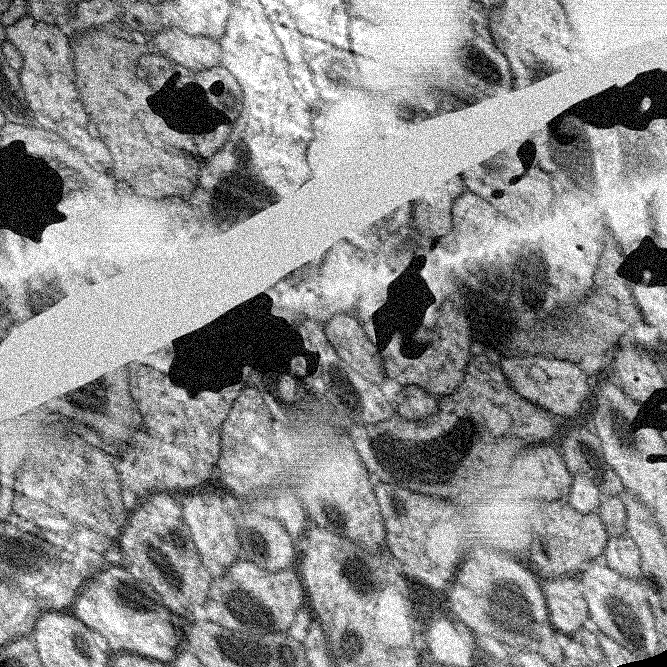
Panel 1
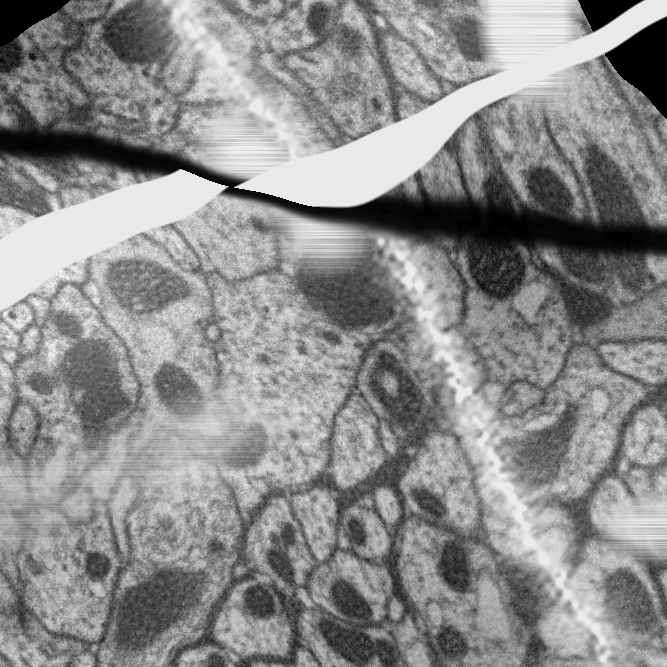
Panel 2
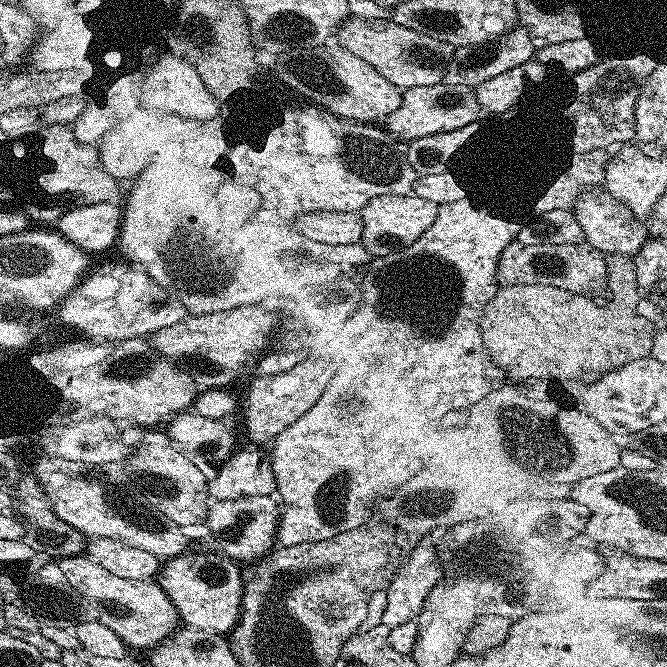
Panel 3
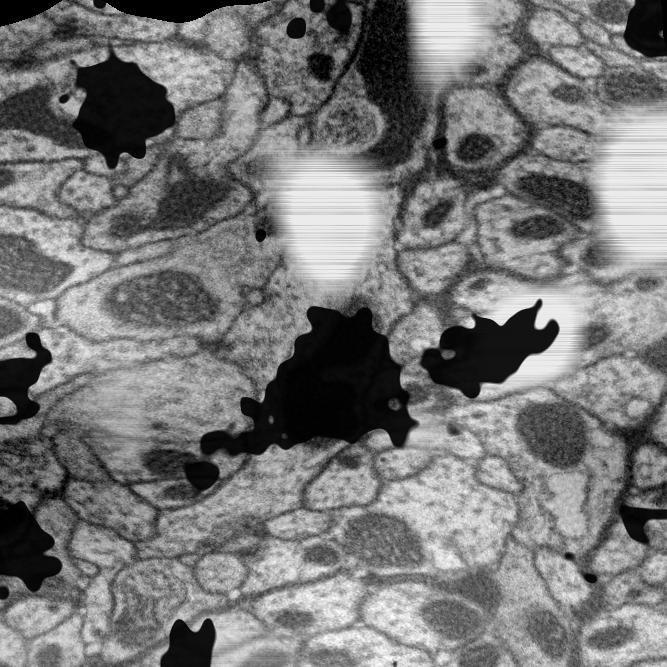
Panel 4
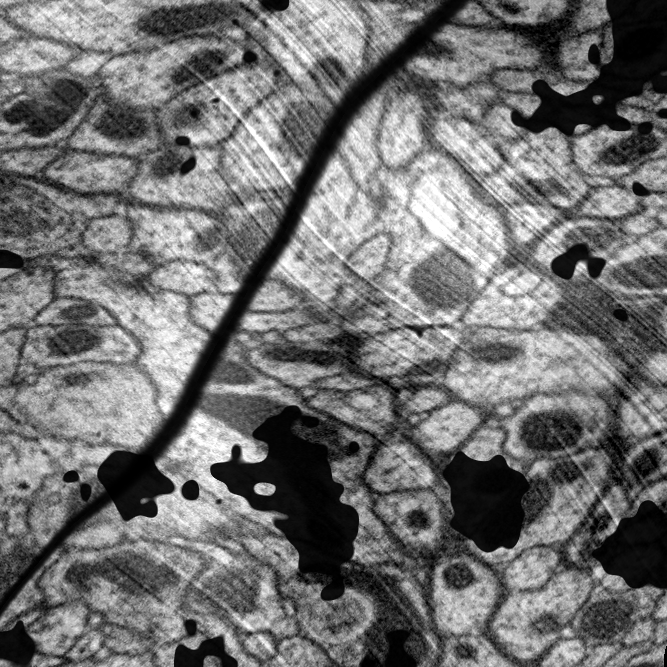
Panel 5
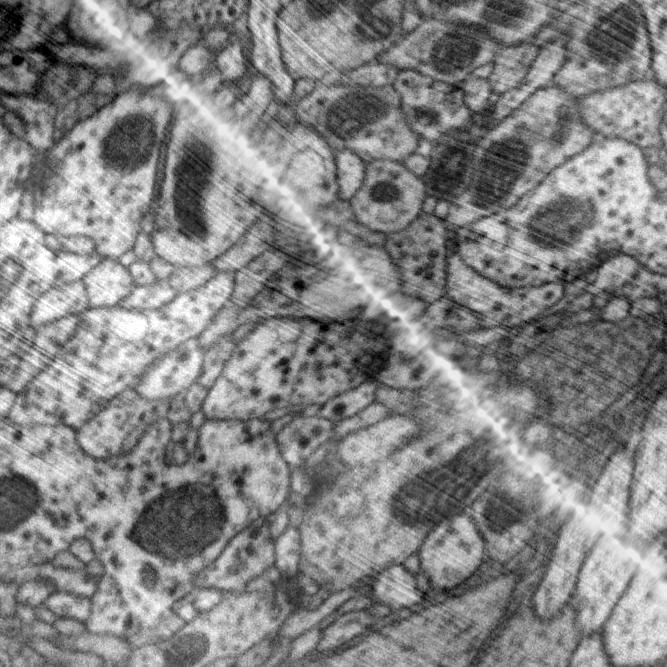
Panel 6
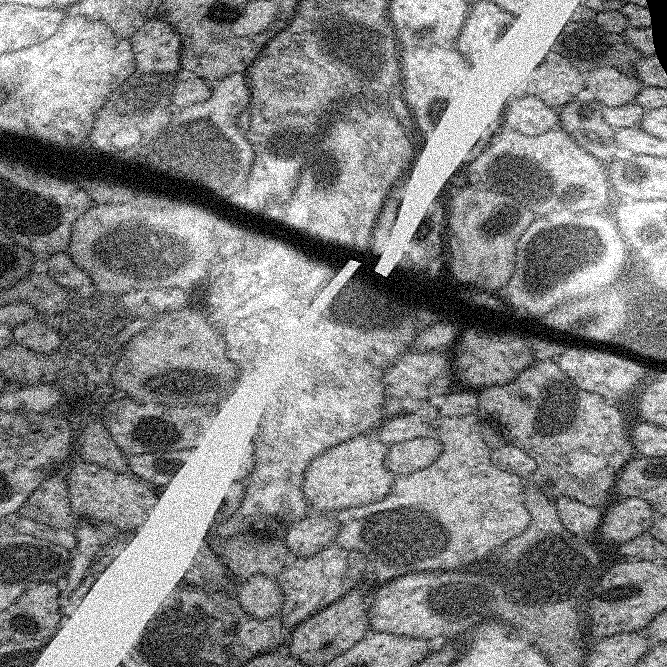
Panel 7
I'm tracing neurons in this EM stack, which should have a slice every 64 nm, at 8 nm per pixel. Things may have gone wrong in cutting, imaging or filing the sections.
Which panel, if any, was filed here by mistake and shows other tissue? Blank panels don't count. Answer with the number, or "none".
6

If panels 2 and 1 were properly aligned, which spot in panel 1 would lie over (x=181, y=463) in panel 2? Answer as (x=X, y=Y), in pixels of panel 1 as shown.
(x=76, y=444)

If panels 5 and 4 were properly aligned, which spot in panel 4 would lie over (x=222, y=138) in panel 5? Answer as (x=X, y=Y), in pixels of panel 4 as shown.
(x=365, y=630)

